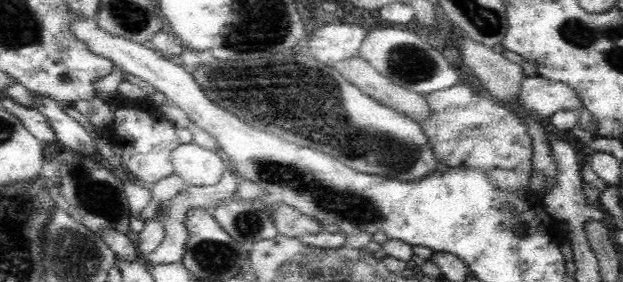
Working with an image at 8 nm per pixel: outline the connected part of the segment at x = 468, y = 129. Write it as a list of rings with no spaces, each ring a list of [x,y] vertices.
[[[460,84],[434,91],[423,97],[428,103],[430,115],[426,120],[416,123],[419,123],[429,137],[438,161],[459,168],[482,168],[486,171],[486,175],[489,175],[489,179],[493,179],[494,184],[502,191],[529,192],[529,175],[533,169],[533,139],[531,139],[529,127],[523,123],[520,116],[490,97],[477,95],[473,89]]]

